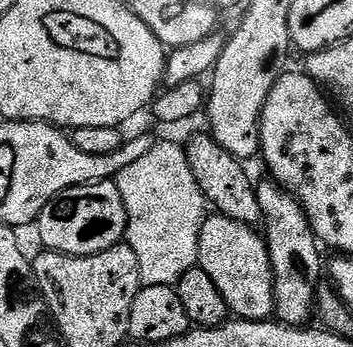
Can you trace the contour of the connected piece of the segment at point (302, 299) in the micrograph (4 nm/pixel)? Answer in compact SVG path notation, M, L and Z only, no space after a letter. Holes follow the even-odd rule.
M264 179L256 185L260 208L260 225L272 268L272 308L275 320L282 325L304 327L313 320L316 286L320 277L321 246L308 223L308 216L285 189L275 181ZM320 277L320 278L319 278Z

